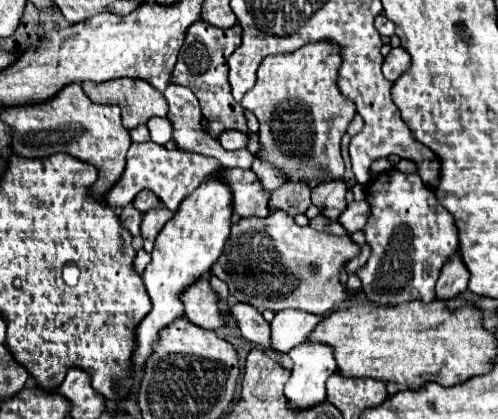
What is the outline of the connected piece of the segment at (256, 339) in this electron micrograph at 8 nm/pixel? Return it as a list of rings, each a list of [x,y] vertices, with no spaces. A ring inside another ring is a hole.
[[[233,304],[229,314],[235,318],[237,328],[245,340],[259,344],[259,346],[265,346],[265,348],[271,346],[271,328],[253,306]]]

